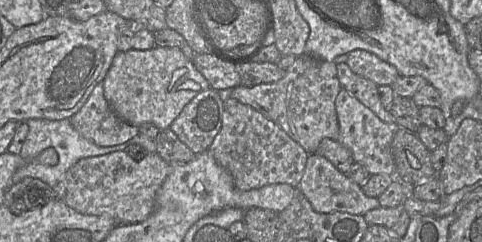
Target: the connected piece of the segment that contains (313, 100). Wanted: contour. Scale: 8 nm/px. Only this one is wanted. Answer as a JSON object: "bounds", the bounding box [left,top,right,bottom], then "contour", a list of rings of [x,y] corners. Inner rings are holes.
{"bounds":[231,55,341,154],"contour":[[[309,55],[298,56],[286,69],[282,79],[252,87],[232,89],[231,98],[252,107],[280,126],[308,154],[315,153],[324,138],[338,140],[339,123],[335,99],[341,90],[334,61],[324,61]]]}

